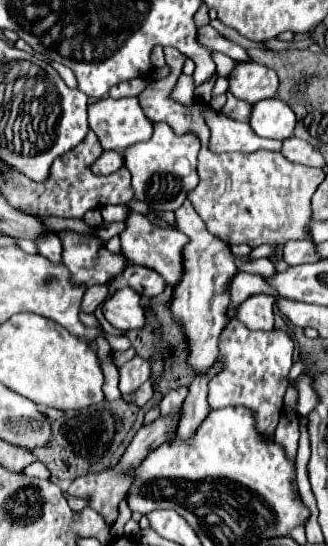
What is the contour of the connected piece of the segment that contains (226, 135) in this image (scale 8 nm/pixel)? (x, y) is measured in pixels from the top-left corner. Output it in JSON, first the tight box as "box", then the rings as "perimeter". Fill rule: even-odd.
{"box":[202,108,281,154],"perimeter":[[[210,108],[202,110],[202,116],[210,128],[210,142],[208,148],[214,154],[222,152],[258,152],[258,150],[281,151],[280,140],[260,138],[250,132],[246,122],[232,120],[222,112],[214,112]]]}

